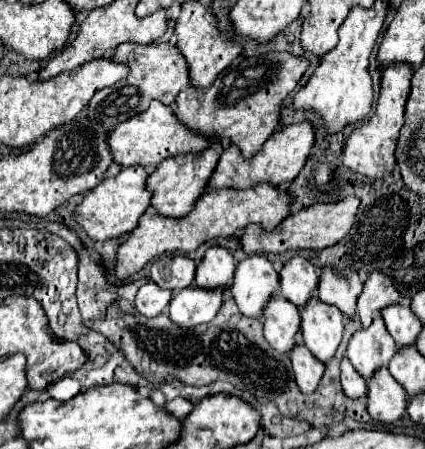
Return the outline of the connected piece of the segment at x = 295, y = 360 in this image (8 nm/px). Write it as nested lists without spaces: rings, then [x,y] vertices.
[[[299,343],[299,347],[289,353],[289,357],[291,357],[291,363],[293,363],[295,381],[301,387],[301,393],[311,395],[317,389],[321,377],[323,377],[325,365],[321,361],[317,361],[303,343]]]

